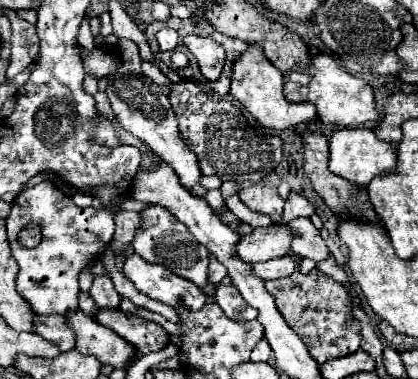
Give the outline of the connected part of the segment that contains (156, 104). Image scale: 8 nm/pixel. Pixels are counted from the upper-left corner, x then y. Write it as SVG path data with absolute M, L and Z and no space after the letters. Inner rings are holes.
M126 38L120 40L120 52L122 52L124 64L110 78L108 88L106 88L106 96L112 104L112 112L118 124L126 132L146 142L158 156L162 156L162 160L174 168L174 172L178 174L178 178L182 180L186 188L190 188L196 196L204 196L206 190L198 184L202 174L196 166L196 156L192 154L192 150L188 150L188 146L184 146L184 140L178 134L178 122L176 122L176 116L168 102L166 92L156 82L152 82L148 76L142 74L142 68L140 68L142 60L138 54L138 46L132 40L126 40Z

